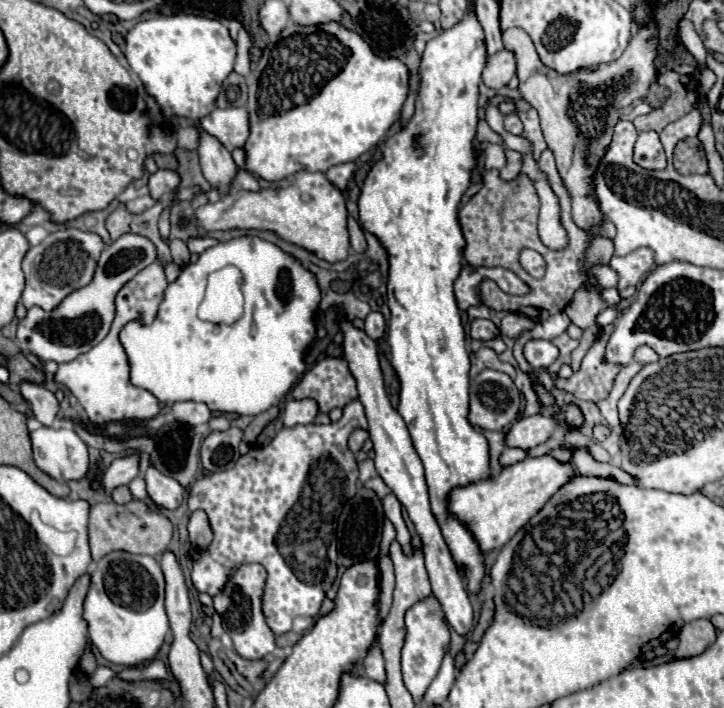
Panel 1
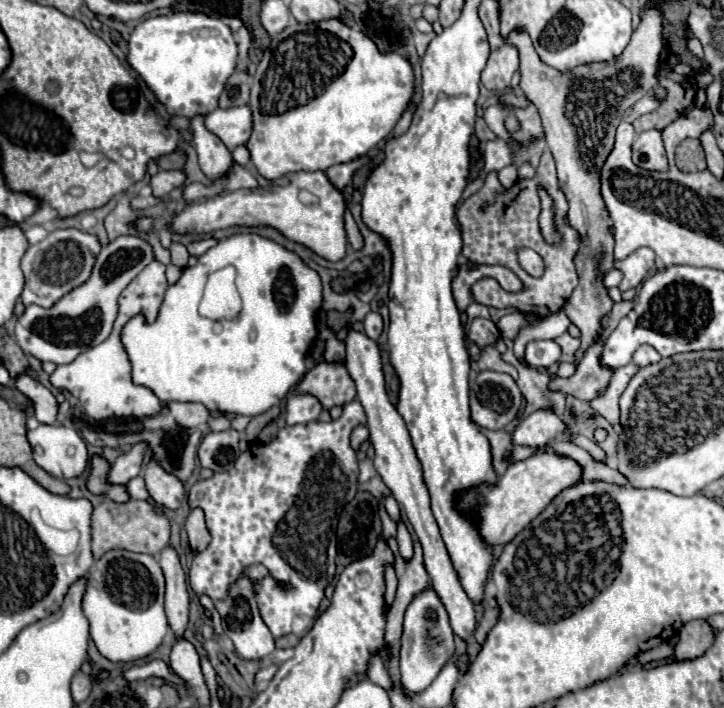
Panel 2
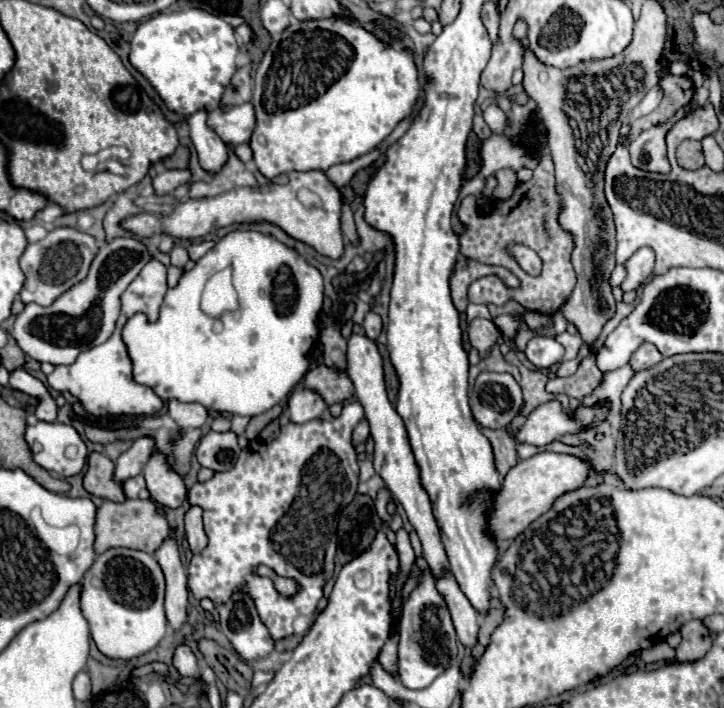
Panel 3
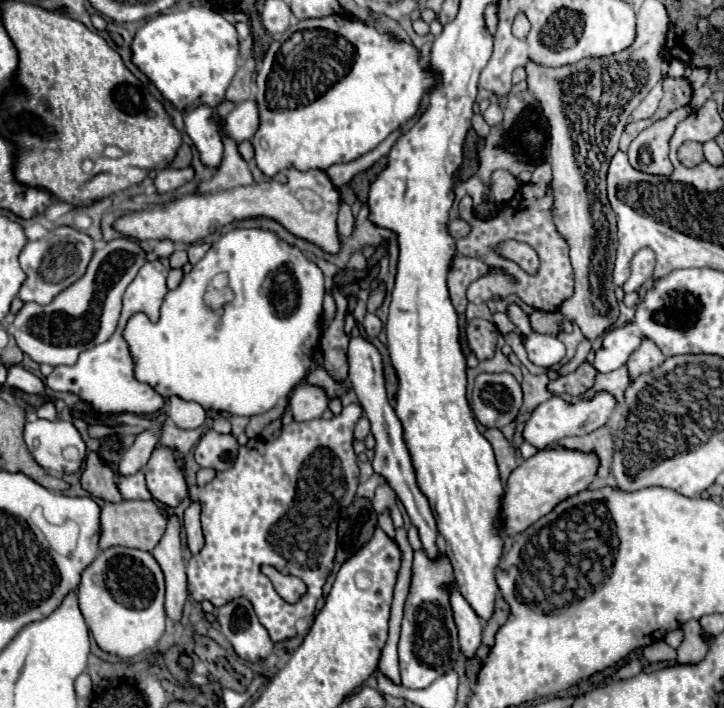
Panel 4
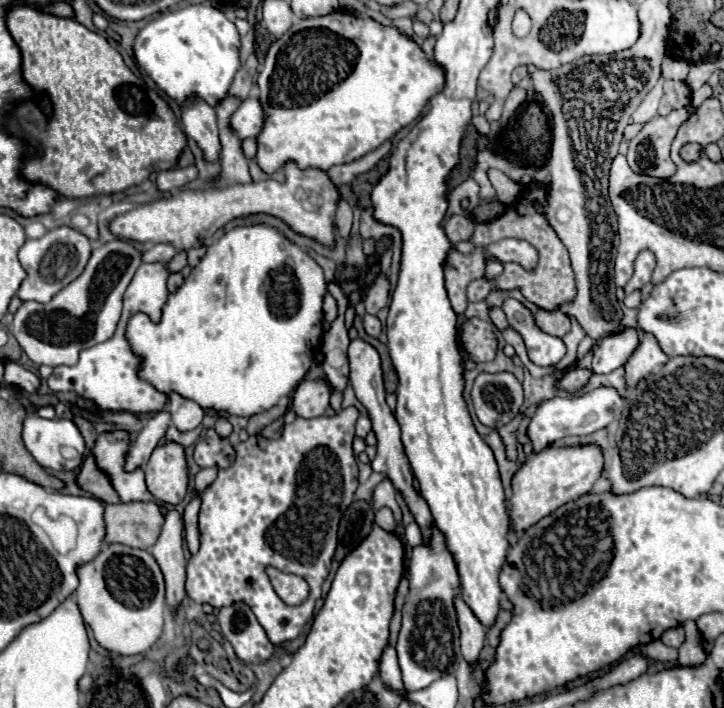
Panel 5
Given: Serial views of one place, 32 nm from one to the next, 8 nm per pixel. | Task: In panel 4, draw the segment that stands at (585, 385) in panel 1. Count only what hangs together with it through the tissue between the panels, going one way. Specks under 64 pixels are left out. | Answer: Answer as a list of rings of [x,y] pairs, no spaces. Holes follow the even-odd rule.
[[[582,362],[576,372],[550,380],[548,392],[552,392],[552,394],[570,394],[574,398],[580,398],[580,394],[588,392],[594,386],[596,376],[598,376],[598,370],[590,362]]]

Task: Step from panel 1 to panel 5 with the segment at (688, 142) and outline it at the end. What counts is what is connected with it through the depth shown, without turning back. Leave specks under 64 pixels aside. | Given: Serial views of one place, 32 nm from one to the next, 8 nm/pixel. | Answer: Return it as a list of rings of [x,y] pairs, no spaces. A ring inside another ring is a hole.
[[[686,144],[682,150],[680,150],[680,156],[686,160],[686,162],[696,162],[700,158],[700,144]]]

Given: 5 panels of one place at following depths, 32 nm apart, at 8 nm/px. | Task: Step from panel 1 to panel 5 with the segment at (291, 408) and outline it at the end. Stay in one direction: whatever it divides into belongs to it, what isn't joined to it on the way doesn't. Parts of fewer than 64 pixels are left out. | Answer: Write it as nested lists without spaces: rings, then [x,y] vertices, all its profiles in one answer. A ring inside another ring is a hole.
[[[304,378],[292,396],[292,410],[298,418],[318,418],[326,412],[330,388],[322,380]]]

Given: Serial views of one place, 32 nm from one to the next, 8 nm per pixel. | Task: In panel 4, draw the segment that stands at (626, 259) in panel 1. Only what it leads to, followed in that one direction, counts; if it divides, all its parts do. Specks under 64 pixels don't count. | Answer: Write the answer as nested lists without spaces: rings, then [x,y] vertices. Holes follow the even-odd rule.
[[[642,248],[630,262],[630,276],[622,286],[624,292],[638,290],[652,276],[652,270],[654,270],[654,252],[650,248]]]

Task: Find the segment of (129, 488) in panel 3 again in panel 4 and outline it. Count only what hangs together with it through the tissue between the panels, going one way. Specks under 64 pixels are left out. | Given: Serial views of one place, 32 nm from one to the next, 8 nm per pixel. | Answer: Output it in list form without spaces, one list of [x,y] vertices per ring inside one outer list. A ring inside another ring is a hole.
[[[138,472],[134,476],[118,476],[118,484],[122,484],[120,492],[126,500],[150,500],[152,498],[148,488],[144,486],[142,472]]]

